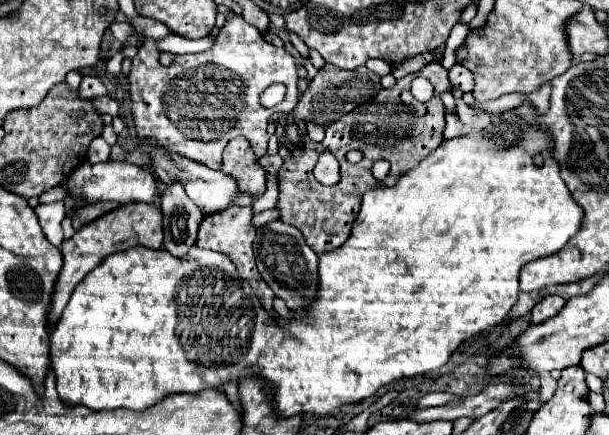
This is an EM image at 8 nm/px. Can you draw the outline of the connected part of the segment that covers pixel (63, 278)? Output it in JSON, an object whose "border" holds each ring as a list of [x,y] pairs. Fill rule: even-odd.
{"border":[[[130,202],[126,206],[118,206],[116,210],[96,218],[94,222],[82,226],[70,240],[66,240],[62,244],[62,254],[64,254],[64,268],[58,276],[58,282],[56,282],[56,292],[54,292],[54,298],[52,298],[52,306],[50,306],[50,312],[48,312],[48,318],[50,322],[54,324],[72,290],[78,286],[78,282],[92,270],[96,268],[108,254],[112,252],[120,252],[120,250],[128,250],[132,246],[150,246],[150,248],[160,248],[162,246],[162,212],[154,206],[154,204],[144,204],[144,202]]]}

